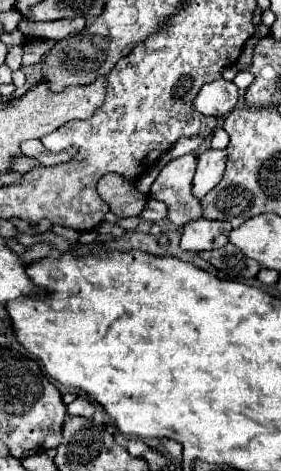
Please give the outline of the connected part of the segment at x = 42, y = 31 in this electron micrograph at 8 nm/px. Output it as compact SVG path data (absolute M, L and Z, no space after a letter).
M76 18L76 20L54 20L48 22L33 22L30 20L21 20L18 30L22 34L30 34L30 36L40 36L40 38L48 38L48 40L64 40L68 34L82 30L84 28L84 20Z

